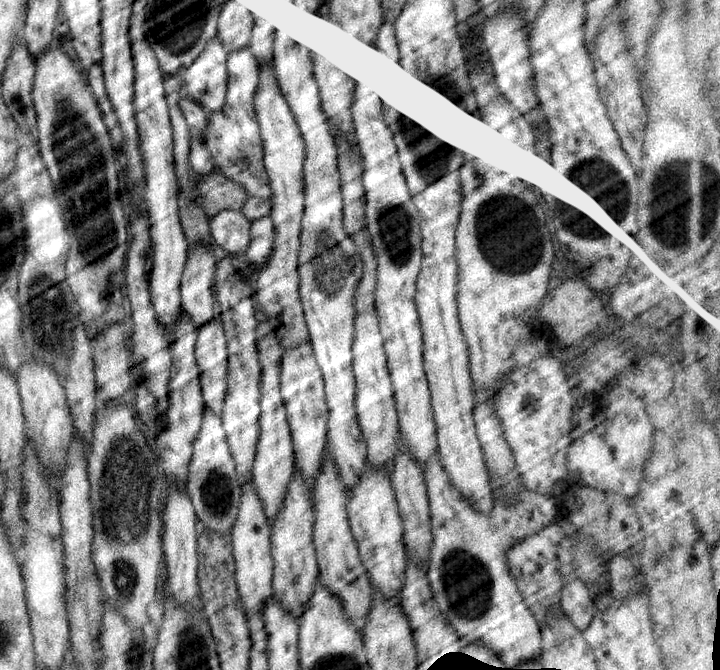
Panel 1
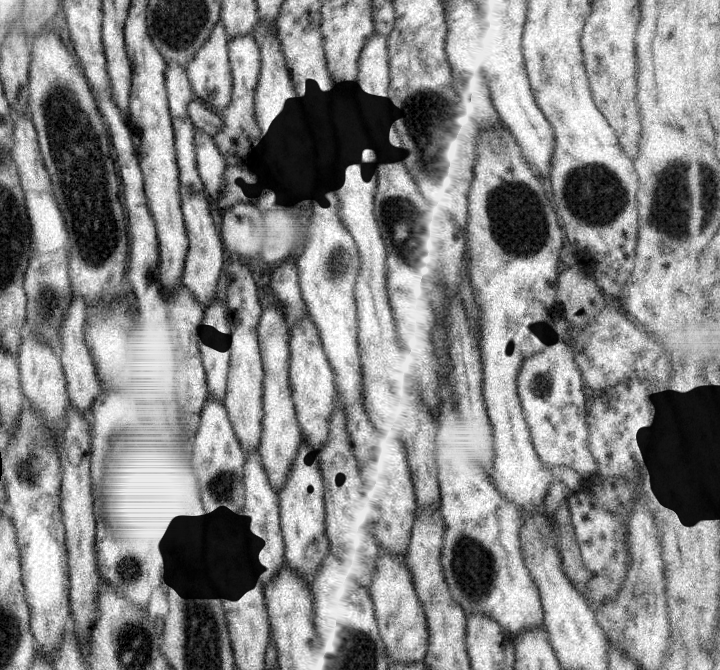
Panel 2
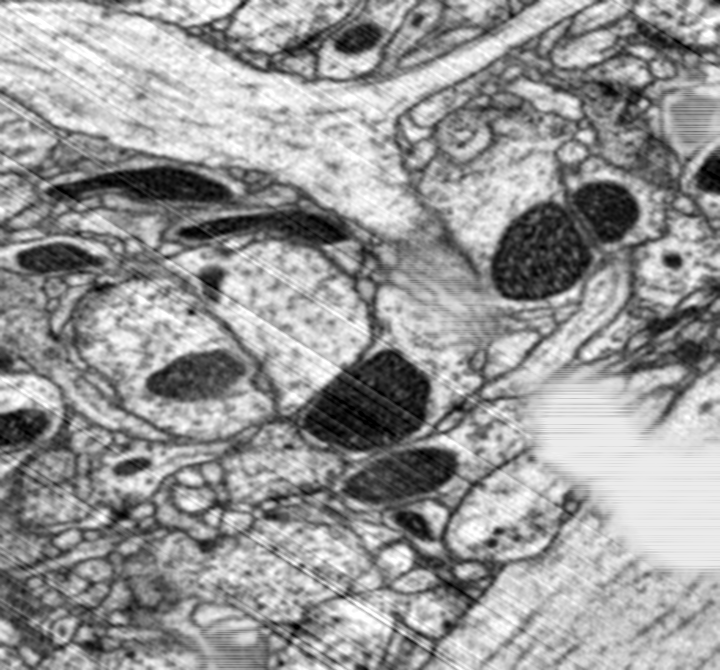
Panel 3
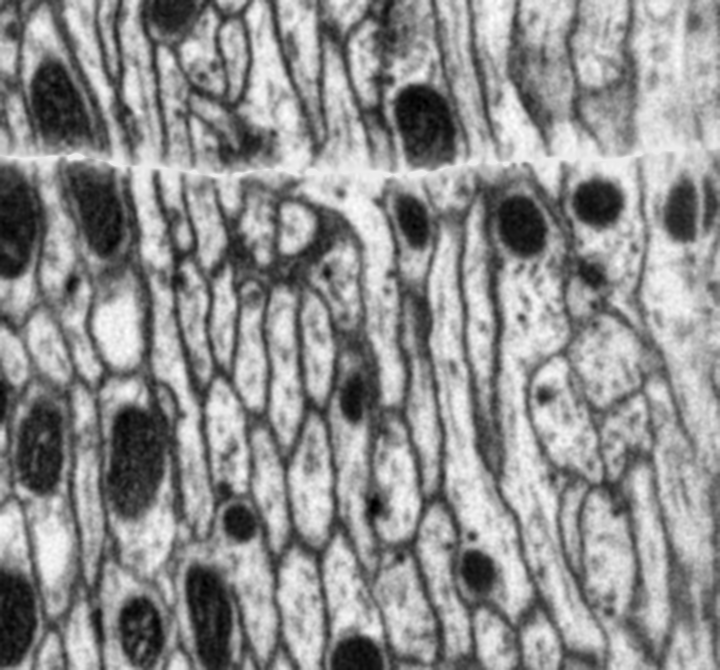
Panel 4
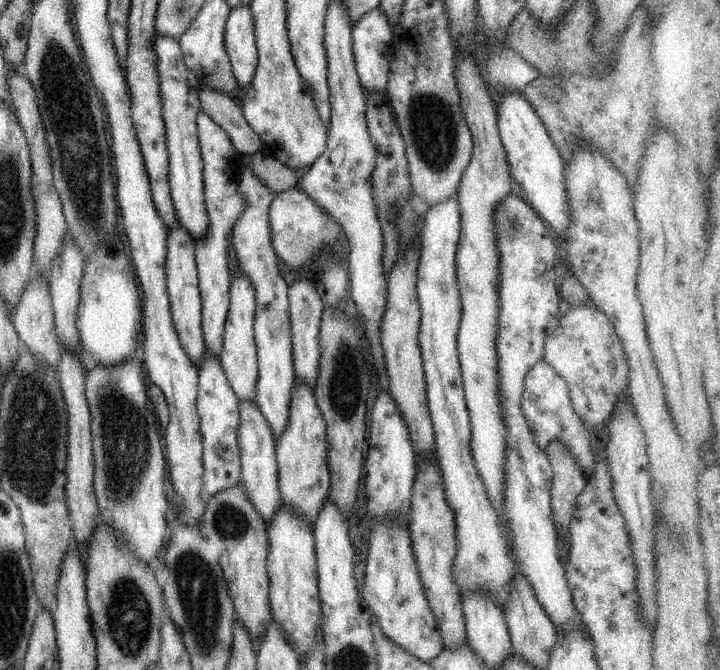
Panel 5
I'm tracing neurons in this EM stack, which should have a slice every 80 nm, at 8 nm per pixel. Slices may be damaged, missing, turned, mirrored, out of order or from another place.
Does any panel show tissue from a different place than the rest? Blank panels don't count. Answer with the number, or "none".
3

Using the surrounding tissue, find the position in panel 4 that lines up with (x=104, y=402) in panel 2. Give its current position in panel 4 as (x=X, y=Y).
(x=114, y=395)

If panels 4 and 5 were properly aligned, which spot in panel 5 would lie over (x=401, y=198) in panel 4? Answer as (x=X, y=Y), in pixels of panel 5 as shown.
(x=393, y=199)

